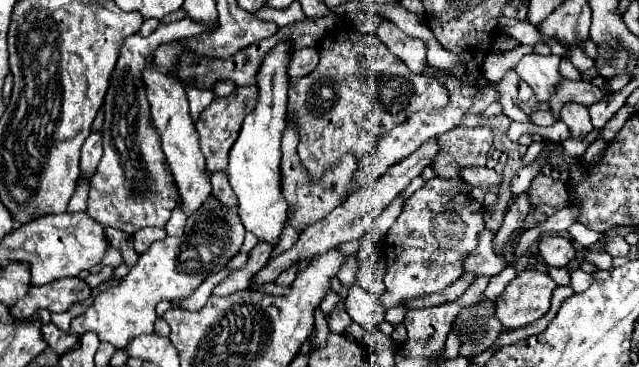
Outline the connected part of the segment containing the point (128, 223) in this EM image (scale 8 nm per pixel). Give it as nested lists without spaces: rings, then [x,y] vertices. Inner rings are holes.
[[[177,20],[171,24],[159,24],[159,28],[143,38],[131,34],[123,40],[119,60],[111,74],[109,90],[105,96],[105,122],[103,122],[103,158],[91,178],[91,190],[87,200],[87,214],[99,220],[103,226],[123,228],[127,234],[135,234],[145,226],[163,228],[177,206],[179,194],[173,186],[171,172],[167,168],[157,128],[151,120],[151,106],[143,82],[143,70],[151,64],[153,52],[167,42],[191,38],[191,32],[203,32],[193,20]]]

